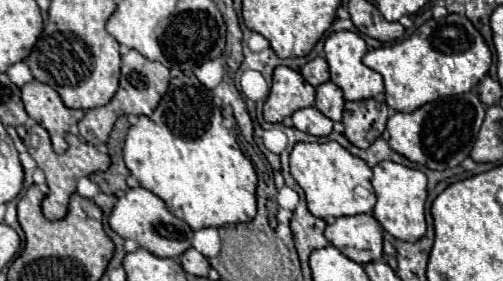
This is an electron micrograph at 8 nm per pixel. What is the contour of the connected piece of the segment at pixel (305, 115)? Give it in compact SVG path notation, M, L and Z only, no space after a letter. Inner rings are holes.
M305 107L301 111L295 111L291 119L293 119L295 129L315 135L315 137L327 137L333 131L331 129L333 121L329 121L329 117L325 117L323 113L315 111L315 107Z

